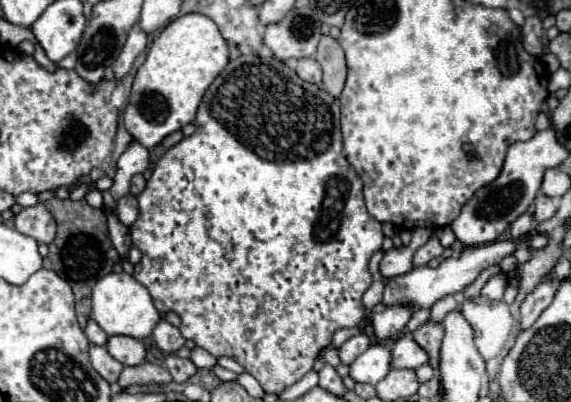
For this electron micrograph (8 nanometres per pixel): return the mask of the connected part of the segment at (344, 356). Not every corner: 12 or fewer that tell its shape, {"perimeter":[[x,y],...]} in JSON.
{"perimeter":[[364,333],[338,347],[340,361],[350,365],[370,347]]}

